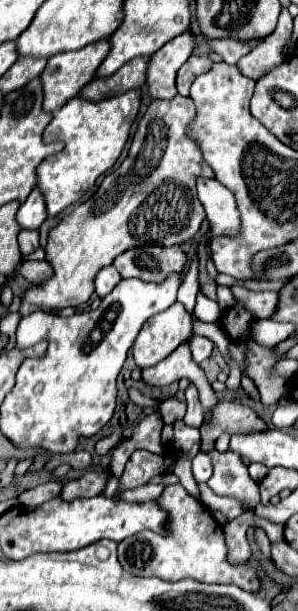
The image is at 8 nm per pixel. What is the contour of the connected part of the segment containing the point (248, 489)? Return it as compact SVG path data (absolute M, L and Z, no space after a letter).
M211 451L209 457L213 459L213 477L207 485L217 495L227 495L243 501L249 511L259 503L259 485L249 477L247 467L241 463L241 457L233 451L219 453Z

